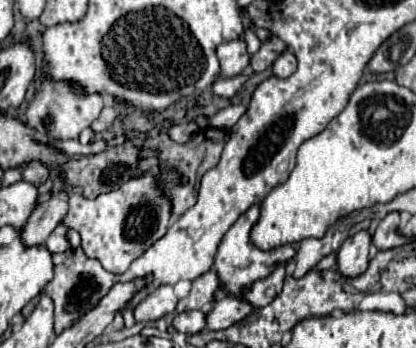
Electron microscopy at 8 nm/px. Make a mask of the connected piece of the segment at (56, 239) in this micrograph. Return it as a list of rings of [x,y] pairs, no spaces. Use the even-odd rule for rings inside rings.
[[[58,226],[50,236],[48,236],[48,240],[44,242],[46,244],[46,248],[50,248],[50,252],[64,252],[64,250],[68,250],[70,248],[70,244],[68,244],[68,240],[64,238],[66,236],[66,226]]]

